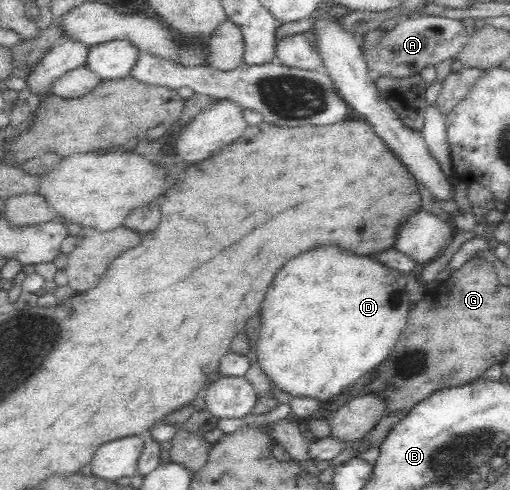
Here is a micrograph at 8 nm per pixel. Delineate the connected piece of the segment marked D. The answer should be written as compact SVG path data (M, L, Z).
M325 244L325 246L317 246L313 250L307 250L295 258L291 258L273 278L273 284L267 290L267 296L261 304L261 330L258 333L258 340L255 344L255 355L261 369L268 376L268 379L275 383L277 387L286 390L293 396L309 396L322 401L332 401L341 392L353 385L358 379L361 379L366 373L369 373L379 364L381 364L388 356L391 349L396 345L397 339L401 336L405 328L408 310L413 302L409 301L408 293L405 289L407 280L405 275L393 267L379 261L374 254L363 255L355 254L351 250L343 250L337 244Z

